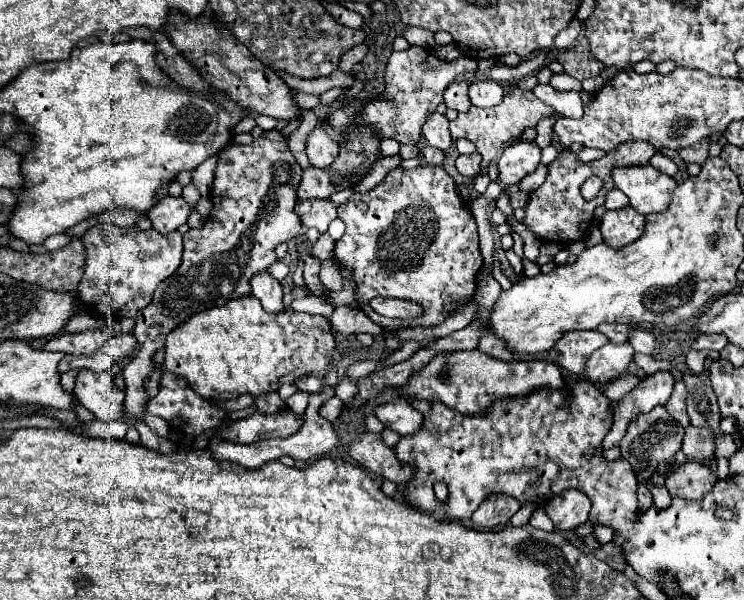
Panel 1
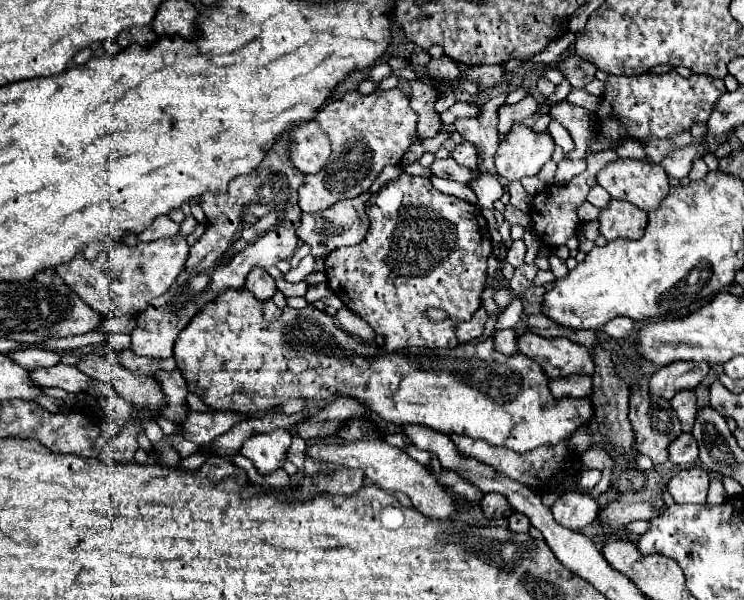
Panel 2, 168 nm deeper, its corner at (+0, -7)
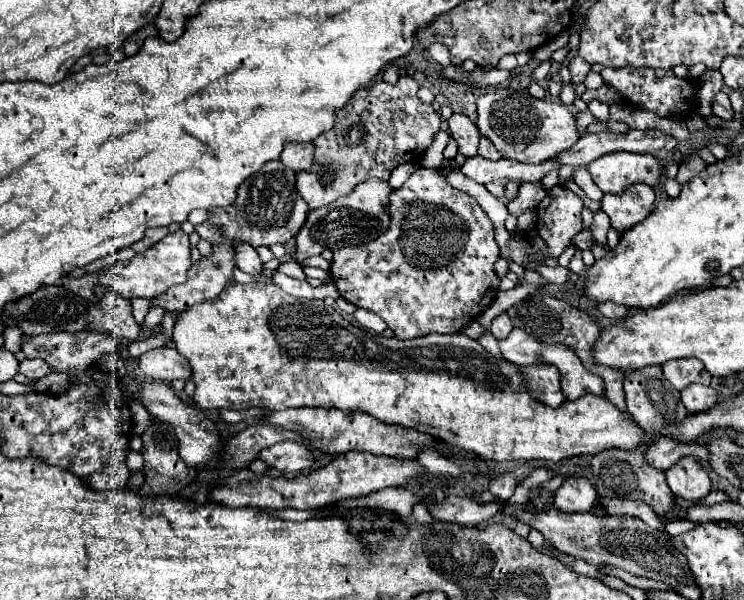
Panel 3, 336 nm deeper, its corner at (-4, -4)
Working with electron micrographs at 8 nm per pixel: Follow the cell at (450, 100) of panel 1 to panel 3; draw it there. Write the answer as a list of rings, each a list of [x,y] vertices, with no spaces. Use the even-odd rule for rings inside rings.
[[[481,138],[481,144],[479,144],[479,156],[487,158],[487,160],[499,160],[501,154],[495,150],[495,146],[487,140],[487,138]]]

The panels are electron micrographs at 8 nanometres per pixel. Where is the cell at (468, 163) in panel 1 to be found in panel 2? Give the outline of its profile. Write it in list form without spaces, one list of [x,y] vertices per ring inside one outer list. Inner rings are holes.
[[[465,141],[463,145],[457,145],[455,151],[453,151],[453,159],[461,165],[461,167],[467,167],[467,169],[475,169],[477,167],[477,151],[475,147]]]

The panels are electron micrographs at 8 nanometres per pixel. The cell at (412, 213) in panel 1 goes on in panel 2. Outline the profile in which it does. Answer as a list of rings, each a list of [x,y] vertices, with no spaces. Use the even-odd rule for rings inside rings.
[[[407,173],[381,187],[365,205],[369,217],[365,239],[359,245],[335,249],[325,257],[329,287],[353,313],[363,317],[377,335],[385,337],[382,347],[387,353],[395,353],[405,347],[455,347],[455,323],[469,319],[481,307],[487,259],[493,251],[485,217],[471,203],[437,191],[429,179]],[[427,307],[445,309],[449,319],[445,323],[427,321],[423,317]]]

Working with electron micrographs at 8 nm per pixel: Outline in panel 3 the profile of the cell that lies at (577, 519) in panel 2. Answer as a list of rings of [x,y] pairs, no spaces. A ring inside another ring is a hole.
[[[565,476],[561,488],[555,492],[555,506],[565,512],[589,512],[595,502],[597,492],[583,476]]]

